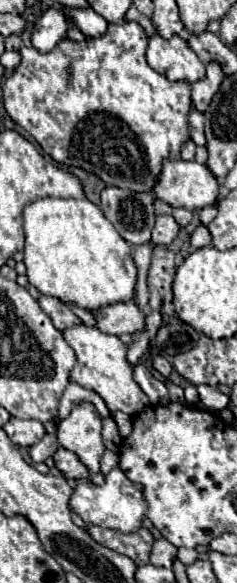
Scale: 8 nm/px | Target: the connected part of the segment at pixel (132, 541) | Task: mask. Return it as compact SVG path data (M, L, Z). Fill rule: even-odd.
M90 526L88 532L92 534L92 538L98 544L102 544L106 548L112 548L112 550L116 550L120 554L130 556L138 566L148 564L148 554L150 554L154 538L152 538L152 534L146 528L140 528L134 534L120 534L116 530L106 530L106 528L98 528L98 526Z

